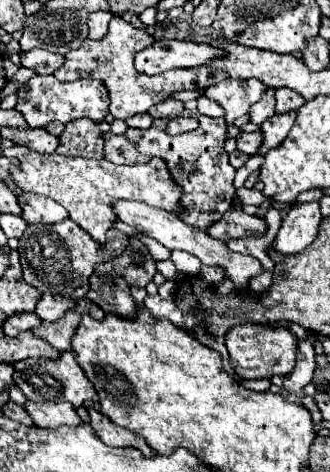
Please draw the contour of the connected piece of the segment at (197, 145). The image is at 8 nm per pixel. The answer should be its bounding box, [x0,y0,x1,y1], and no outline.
[104,111,236,231]

